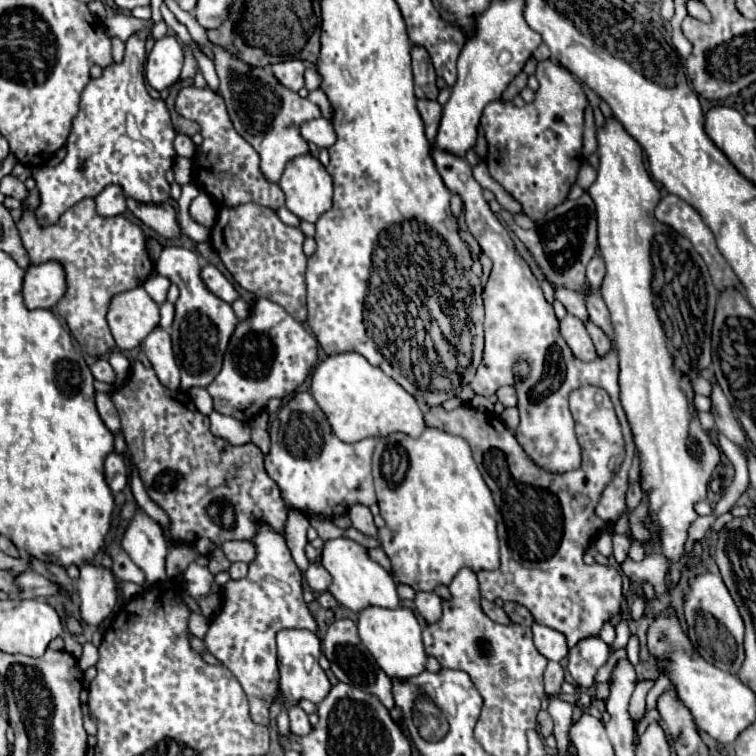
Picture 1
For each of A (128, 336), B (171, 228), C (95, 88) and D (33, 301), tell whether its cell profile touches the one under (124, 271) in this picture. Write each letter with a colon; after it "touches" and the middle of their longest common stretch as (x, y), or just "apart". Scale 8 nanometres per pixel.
A: touches (108, 309)
B: touches (140, 223)
C: touches (61, 214)
D: touches (64, 272)

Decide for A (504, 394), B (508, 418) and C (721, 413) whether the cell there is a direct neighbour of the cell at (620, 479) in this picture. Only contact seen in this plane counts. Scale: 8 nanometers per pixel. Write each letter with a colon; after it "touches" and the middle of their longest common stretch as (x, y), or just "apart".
A: touches (514, 390)
B: touches (519, 418)
C: apart

